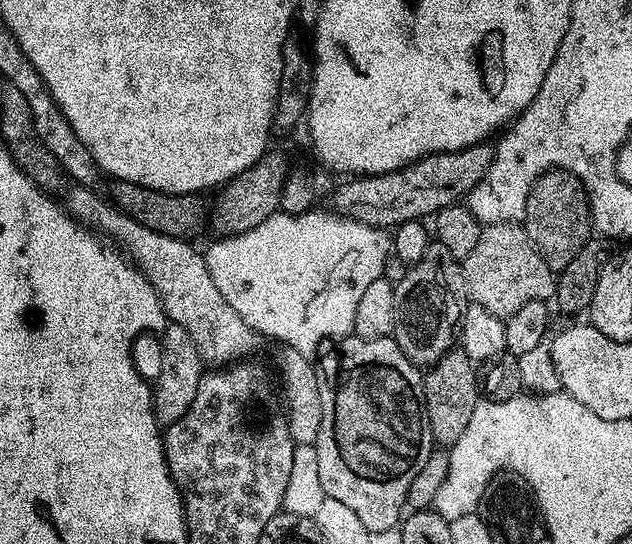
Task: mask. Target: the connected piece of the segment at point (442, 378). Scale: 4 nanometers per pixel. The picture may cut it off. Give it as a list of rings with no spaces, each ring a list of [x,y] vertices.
[[[460,348],[448,350],[434,366],[428,367],[423,378],[425,407],[433,440],[438,447],[452,448],[459,440],[459,436],[463,436],[463,428],[467,428],[471,412],[475,412],[475,404],[479,401],[479,370],[478,372],[477,370],[478,367]]]

